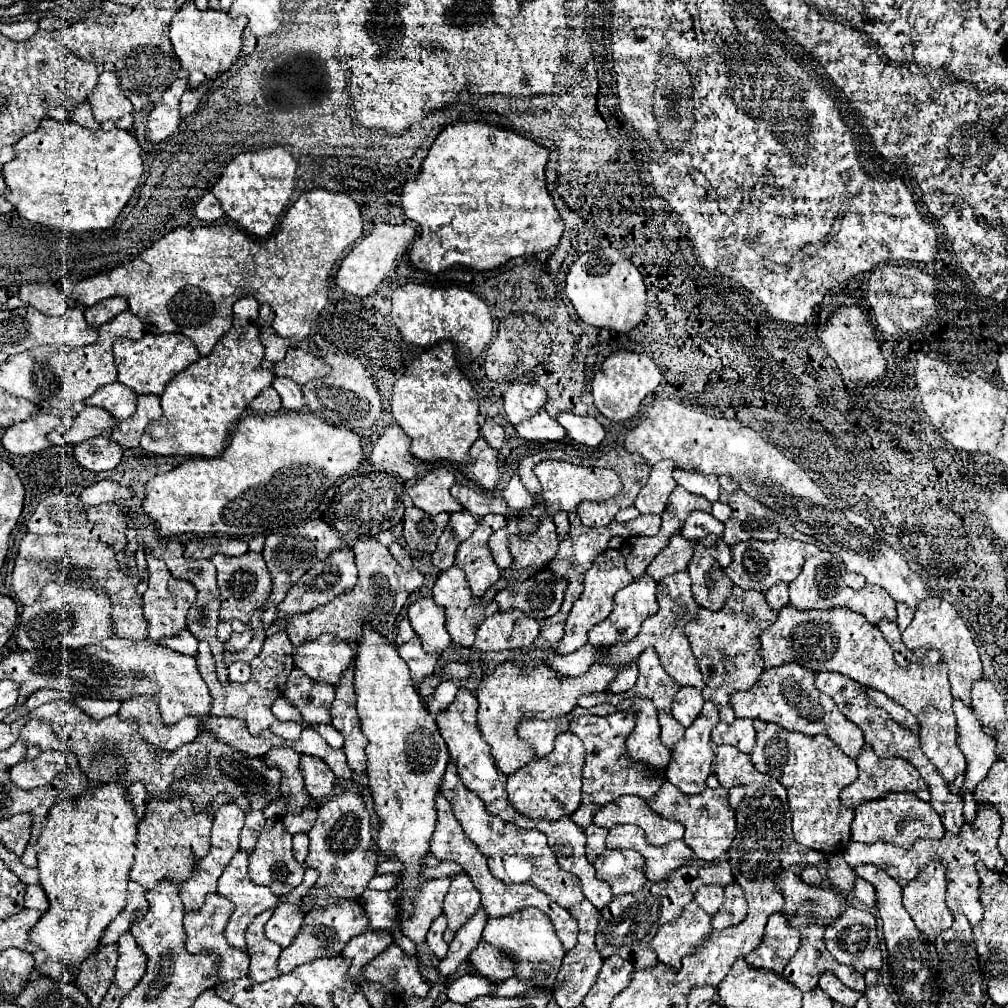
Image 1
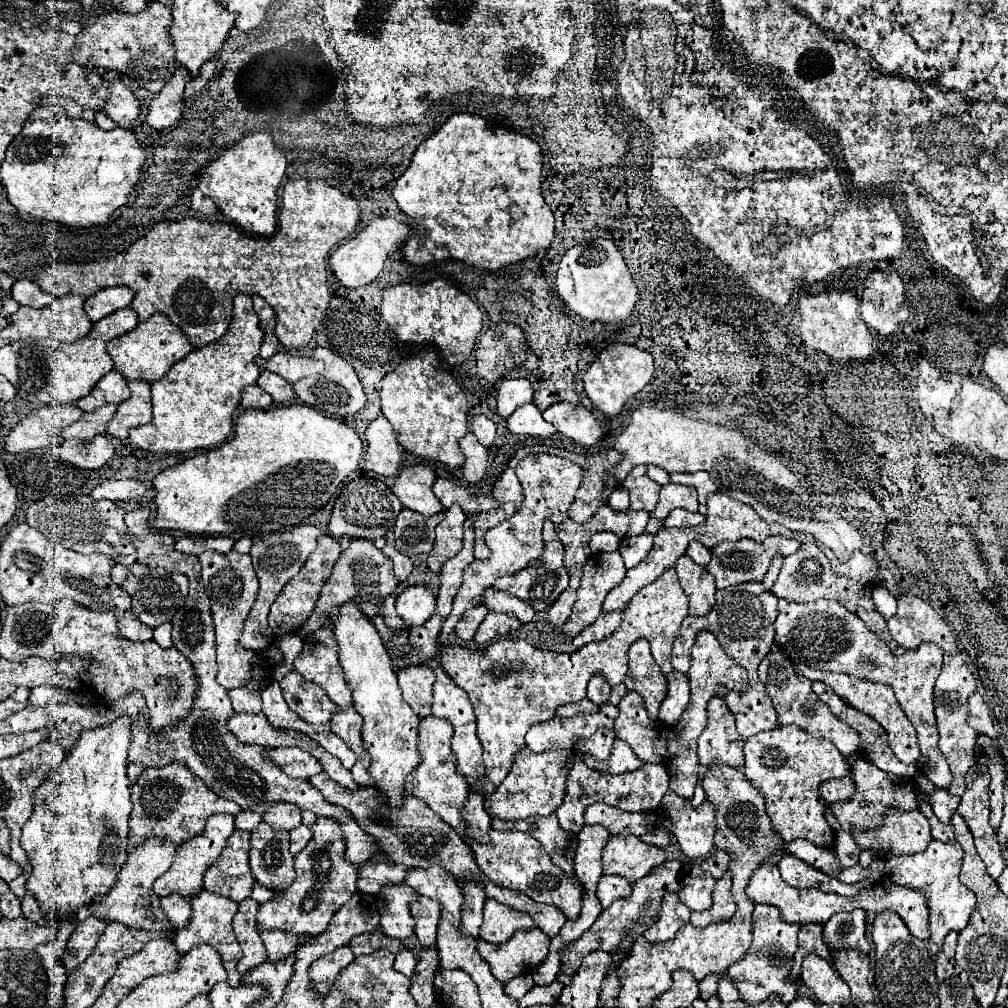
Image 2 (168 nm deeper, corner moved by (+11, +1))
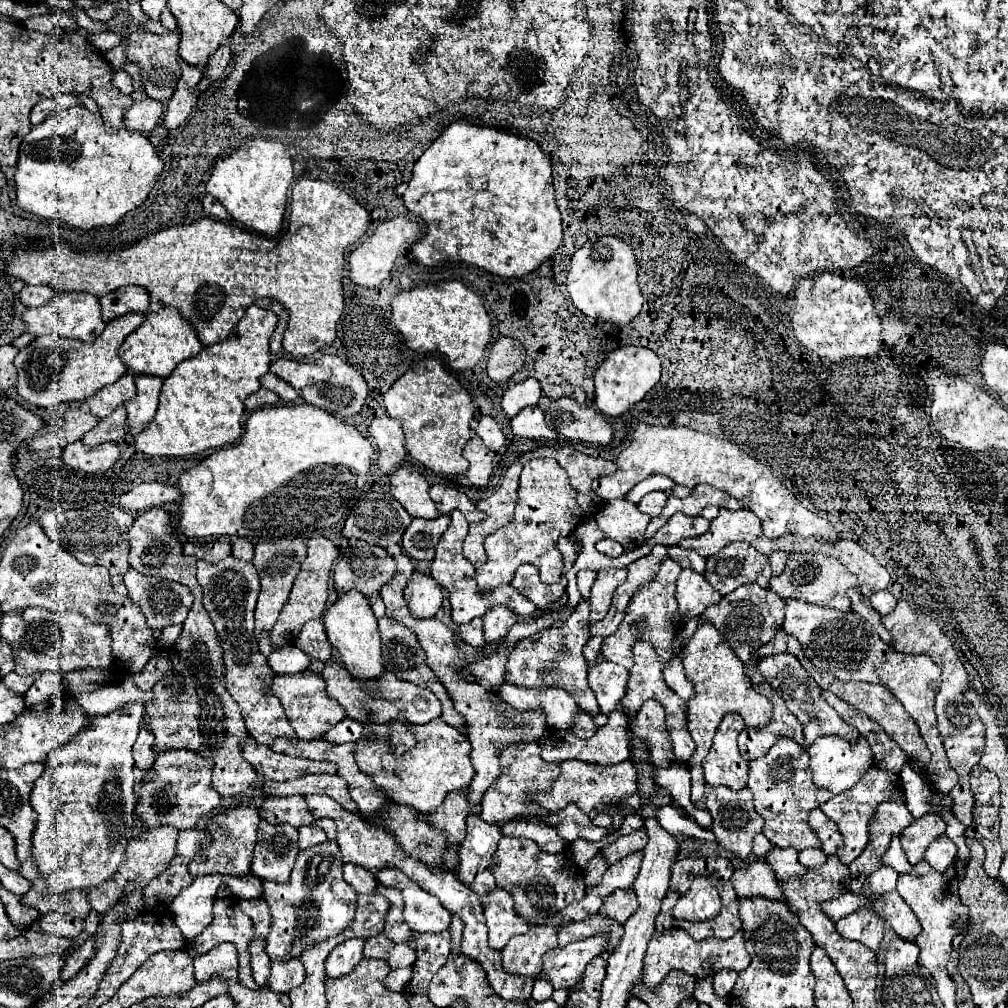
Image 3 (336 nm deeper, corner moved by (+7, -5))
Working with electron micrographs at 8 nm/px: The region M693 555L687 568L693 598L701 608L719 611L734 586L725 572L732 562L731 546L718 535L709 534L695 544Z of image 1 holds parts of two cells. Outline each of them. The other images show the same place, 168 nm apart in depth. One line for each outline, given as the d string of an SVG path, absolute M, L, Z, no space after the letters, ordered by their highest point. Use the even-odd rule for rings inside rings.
M706 535L706 537L700 539L699 543L702 543L712 558L720 564L720 567L726 569L732 562L731 546L726 545L718 535Z
M702 543L695 544L693 555L687 568L691 577L693 598L701 608L719 611L731 595L734 583Z

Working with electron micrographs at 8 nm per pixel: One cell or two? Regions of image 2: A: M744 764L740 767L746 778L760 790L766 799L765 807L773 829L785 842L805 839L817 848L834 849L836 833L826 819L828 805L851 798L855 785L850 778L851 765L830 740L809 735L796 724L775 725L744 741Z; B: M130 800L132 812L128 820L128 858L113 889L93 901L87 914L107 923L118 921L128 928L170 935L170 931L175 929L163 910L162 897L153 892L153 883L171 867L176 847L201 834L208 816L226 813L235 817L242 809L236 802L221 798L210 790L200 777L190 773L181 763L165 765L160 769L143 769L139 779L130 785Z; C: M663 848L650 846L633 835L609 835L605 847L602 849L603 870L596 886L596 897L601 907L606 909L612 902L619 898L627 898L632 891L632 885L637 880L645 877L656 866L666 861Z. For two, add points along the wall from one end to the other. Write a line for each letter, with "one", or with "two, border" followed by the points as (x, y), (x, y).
A: two, border (849, 776), (829, 778), (819, 787), (820, 795), (827, 805)
B: two, border (176, 846), (172, 842), (150, 838), (134, 848), (129, 848)
C: two, border (604, 873), (616, 873), (632, 884)

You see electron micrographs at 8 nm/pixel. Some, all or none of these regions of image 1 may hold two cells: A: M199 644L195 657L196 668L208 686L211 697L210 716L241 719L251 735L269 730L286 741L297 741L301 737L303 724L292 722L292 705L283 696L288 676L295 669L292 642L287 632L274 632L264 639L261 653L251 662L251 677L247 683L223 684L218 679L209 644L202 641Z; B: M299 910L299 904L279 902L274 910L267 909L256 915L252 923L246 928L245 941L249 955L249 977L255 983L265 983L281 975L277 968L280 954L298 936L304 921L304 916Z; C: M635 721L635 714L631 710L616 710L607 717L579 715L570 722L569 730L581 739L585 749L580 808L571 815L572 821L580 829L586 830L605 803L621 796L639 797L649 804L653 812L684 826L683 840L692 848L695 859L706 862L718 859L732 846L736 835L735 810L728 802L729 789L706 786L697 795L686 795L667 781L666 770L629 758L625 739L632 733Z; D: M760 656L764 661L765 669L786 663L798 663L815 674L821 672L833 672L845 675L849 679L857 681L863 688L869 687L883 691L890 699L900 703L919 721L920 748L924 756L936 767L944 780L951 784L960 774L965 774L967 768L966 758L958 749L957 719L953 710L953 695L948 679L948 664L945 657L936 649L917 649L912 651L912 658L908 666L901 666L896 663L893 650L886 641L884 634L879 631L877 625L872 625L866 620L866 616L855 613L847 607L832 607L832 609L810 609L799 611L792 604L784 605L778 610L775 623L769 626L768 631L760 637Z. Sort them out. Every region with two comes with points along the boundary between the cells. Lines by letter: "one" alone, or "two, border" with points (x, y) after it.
A: two, border (282, 696), (271, 705), (271, 712), (282, 721), (291, 721)
B: two, border (273, 910), (263, 927), (263, 933), (268, 939), (276, 942), (283, 949)
C: two, border (666, 779), (656, 792), (649, 804)
D: one

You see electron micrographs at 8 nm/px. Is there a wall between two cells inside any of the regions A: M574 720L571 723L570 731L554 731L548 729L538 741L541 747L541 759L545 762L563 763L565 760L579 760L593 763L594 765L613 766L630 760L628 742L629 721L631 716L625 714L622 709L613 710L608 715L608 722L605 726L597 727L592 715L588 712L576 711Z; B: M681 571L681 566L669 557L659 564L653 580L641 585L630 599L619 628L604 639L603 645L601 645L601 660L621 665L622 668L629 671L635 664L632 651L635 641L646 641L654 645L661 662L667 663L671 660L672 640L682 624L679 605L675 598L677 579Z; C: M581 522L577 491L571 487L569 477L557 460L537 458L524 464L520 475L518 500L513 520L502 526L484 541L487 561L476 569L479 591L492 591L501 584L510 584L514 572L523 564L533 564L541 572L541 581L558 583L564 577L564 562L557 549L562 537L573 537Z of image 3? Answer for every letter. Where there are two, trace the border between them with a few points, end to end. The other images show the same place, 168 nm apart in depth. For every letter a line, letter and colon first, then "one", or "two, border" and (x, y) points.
A: two, border (598, 728), (593, 735), (587, 738), (578, 737), (570, 731)
B: one
C: one

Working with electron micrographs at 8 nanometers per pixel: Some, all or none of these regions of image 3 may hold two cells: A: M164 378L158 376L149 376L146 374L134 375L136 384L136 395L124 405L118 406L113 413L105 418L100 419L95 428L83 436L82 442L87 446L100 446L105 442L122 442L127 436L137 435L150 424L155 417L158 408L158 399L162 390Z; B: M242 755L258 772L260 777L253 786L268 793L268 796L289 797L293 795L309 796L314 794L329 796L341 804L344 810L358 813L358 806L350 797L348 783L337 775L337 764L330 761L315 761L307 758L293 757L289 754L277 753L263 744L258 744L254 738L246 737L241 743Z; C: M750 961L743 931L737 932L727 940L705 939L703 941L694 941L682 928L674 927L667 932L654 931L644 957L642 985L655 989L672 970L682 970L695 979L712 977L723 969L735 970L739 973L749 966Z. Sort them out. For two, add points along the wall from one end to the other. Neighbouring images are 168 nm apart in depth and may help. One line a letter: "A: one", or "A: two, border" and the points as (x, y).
A: two, border (124, 405), (127, 420), (129, 435)
B: two, border (336, 775), (334, 773), (308, 773), (284, 781), (271, 779), (264, 775), (260, 776)
C: one

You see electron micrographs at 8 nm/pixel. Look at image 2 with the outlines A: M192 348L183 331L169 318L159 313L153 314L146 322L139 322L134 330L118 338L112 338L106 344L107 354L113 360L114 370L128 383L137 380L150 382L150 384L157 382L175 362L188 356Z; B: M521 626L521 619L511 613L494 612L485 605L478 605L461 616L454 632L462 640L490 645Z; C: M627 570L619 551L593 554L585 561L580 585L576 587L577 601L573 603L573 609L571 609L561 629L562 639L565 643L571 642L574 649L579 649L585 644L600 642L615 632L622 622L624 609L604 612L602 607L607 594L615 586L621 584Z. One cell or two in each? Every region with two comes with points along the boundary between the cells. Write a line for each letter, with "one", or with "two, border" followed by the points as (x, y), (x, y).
A: one
B: two, border (490, 611), (480, 622), (472, 639)
C: two, border (602, 611), (586, 626), (570, 641)

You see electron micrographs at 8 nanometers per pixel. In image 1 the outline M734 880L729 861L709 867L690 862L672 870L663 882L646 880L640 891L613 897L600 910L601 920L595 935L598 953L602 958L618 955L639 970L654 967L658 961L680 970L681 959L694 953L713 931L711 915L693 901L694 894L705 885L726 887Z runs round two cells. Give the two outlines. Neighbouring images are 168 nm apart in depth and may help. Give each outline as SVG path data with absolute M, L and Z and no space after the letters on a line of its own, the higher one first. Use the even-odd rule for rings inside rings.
M720 861L709 867L687 863L683 867L672 870L671 875L663 882L646 880L644 887L636 893L617 895L600 910L601 920L595 935L595 946L598 953L605 957L618 955L632 963L633 968L642 970L656 966L656 952L652 950L651 942L659 927L678 918L686 904L693 901L698 888L705 885L726 887L734 881L729 861Z
M690 901L678 918L659 927L651 942L652 950L665 966L680 970L681 959L694 953L712 931L711 915L696 901Z

